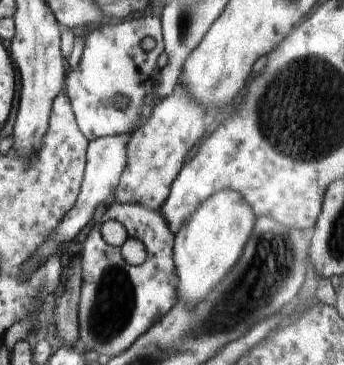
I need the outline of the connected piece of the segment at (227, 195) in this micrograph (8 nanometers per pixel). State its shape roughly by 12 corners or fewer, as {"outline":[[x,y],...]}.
{"outline":[[235,190],[175,233],[178,297],[196,308],[234,269],[255,227]]}

